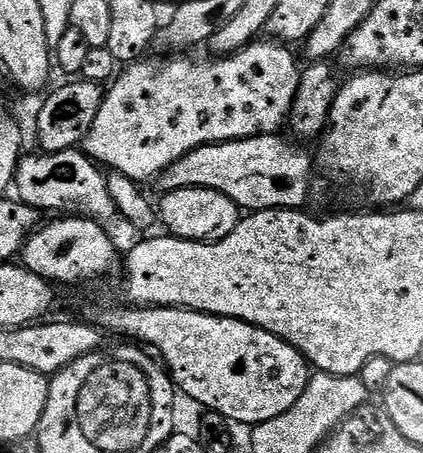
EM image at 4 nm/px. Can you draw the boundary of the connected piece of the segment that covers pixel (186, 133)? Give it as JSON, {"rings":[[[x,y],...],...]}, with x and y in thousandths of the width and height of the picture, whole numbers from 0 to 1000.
{"rings":[[[608,86],[582,106],[563,110],[558,117],[541,117],[522,124],[511,135],[461,135],[459,128],[444,126],[454,121],[397,121],[390,135],[359,135],[362,130],[333,130],[319,139],[305,141],[303,152],[281,163],[253,190],[246,225],[232,245],[232,263],[222,263],[222,280],[213,280],[213,289],[199,300],[194,313],[196,336],[206,338],[220,355],[239,366],[253,369],[272,382],[286,382],[307,397],[324,404],[343,404],[340,400],[366,402],[378,384],[390,382],[404,364],[421,360],[426,351],[440,342],[449,342],[449,333],[459,333],[480,320],[496,316],[525,316],[527,311],[560,311],[563,307],[582,307],[584,302],[605,302],[612,294],[660,296],[662,283],[683,274],[690,238],[695,236],[695,219],[704,210],[709,192],[709,166],[714,143],[700,137],[700,126],[688,117],[678,97],[664,95],[650,86]]]}

